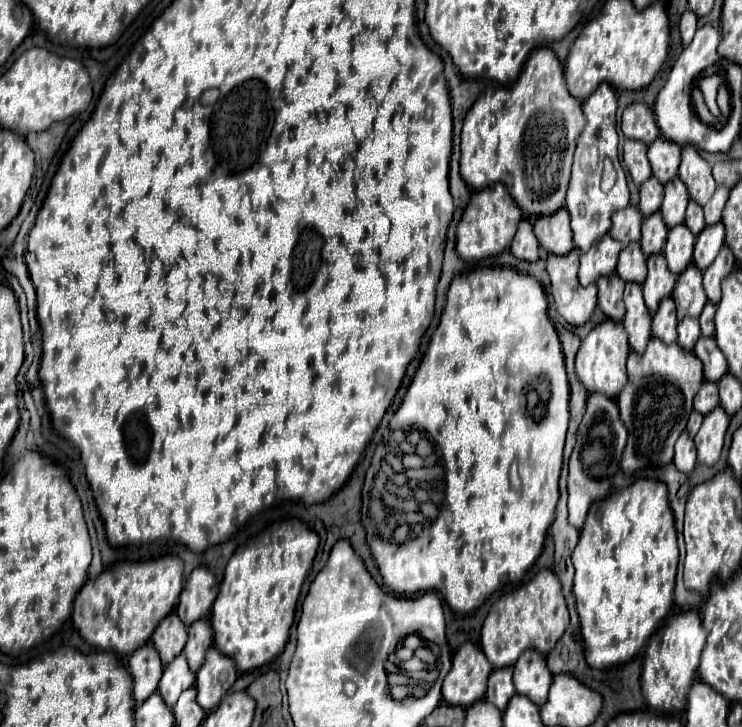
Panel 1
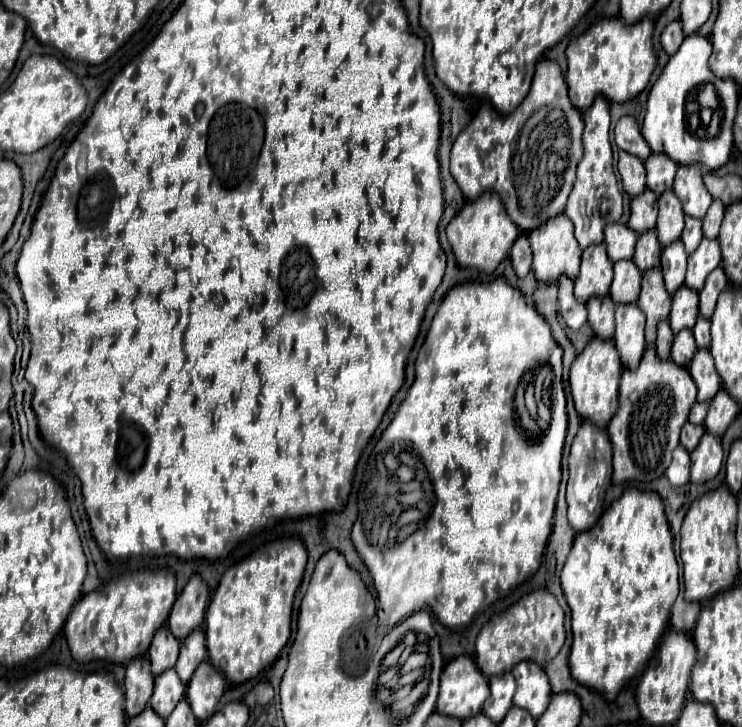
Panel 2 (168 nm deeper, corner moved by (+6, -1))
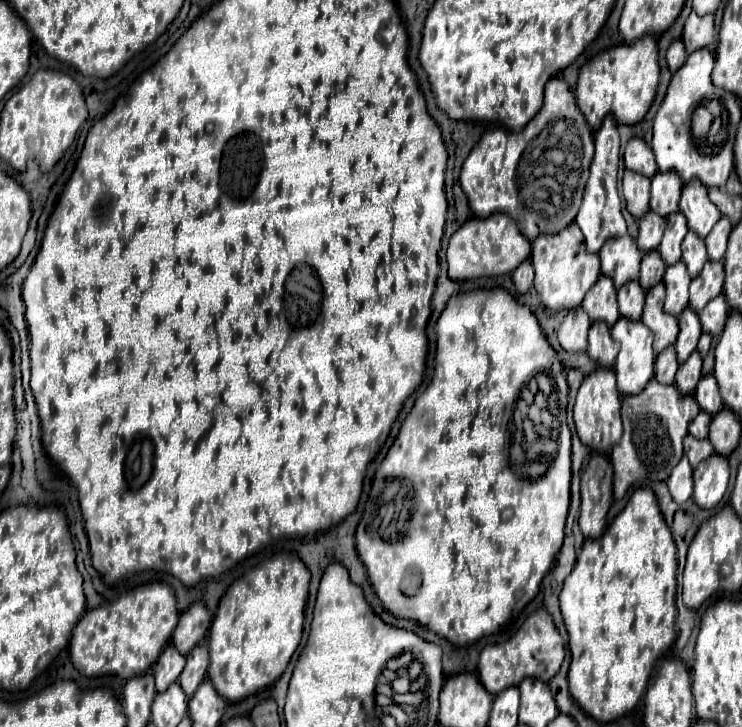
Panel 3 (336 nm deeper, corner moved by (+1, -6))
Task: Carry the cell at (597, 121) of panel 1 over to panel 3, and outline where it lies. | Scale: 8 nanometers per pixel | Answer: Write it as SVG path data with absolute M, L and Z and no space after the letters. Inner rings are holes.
M606 118L602 128L594 134L596 140L596 154L594 162L590 166L590 178L586 182L584 190L584 200L580 206L580 212L576 216L576 224L580 226L584 238L586 238L586 248L590 254L600 252L604 242L610 236L624 236L626 234L626 222L622 216L622 202L618 196L618 162L620 162L620 136L616 130L614 118Z

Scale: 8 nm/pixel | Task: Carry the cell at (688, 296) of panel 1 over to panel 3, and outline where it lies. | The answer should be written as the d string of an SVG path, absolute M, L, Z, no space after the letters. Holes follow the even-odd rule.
M686 308L678 316L678 322L680 322L680 334L678 334L678 340L676 340L676 352L678 352L678 362L684 364L688 360L688 356L696 350L702 328L700 328L698 314L692 312L690 308Z

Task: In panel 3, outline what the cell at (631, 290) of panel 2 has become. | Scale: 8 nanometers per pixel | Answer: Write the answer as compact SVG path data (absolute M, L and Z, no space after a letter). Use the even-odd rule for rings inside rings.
M628 282L618 290L618 308L620 316L628 316L630 320L640 320L644 308L646 292L640 288L638 282Z

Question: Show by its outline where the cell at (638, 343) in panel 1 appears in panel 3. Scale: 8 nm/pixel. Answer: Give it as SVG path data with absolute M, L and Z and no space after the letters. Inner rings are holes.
M620 318L612 326L612 338L620 344L620 354L614 364L618 392L622 396L640 394L654 376L654 336L642 322Z

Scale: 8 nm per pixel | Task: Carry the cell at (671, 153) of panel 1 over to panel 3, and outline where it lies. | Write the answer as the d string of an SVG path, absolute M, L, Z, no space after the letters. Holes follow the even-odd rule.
M658 172L652 178L652 192L650 192L650 208L654 212L660 212L660 216L670 216L672 212L678 212L680 192L682 192L682 180L676 176L676 172Z

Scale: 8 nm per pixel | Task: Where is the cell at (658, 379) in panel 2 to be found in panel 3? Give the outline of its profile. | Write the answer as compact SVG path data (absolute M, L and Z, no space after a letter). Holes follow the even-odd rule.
M656 378L636 396L626 396L622 400L622 422L624 434L618 446L610 454L614 468L612 494L614 500L624 498L632 482L636 480L666 480L672 468L682 458L682 440L688 434L688 424L700 412L692 396L682 398L676 386L664 386Z

